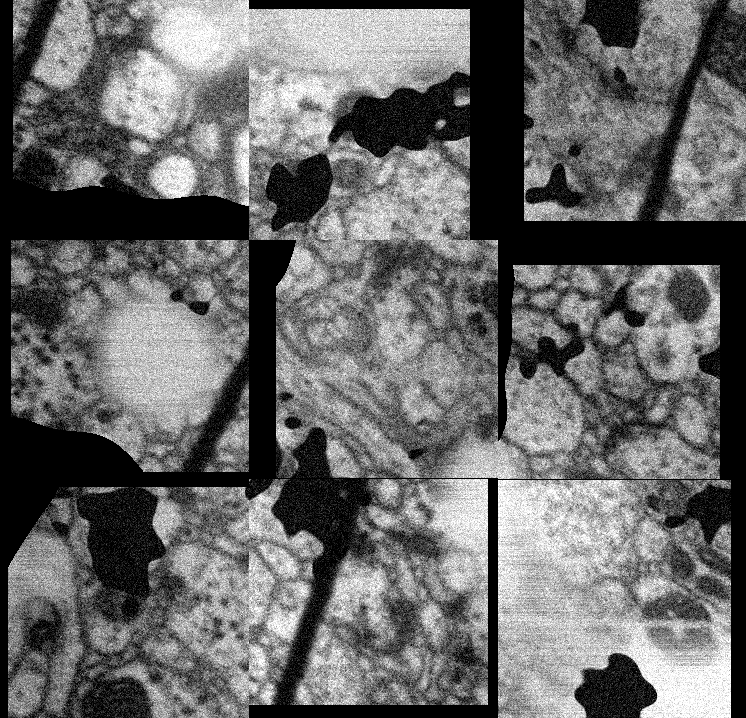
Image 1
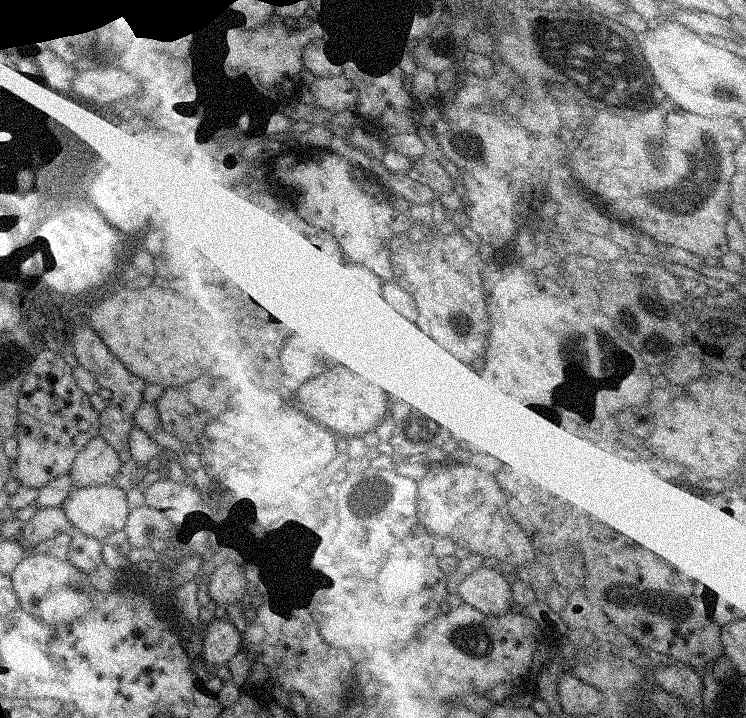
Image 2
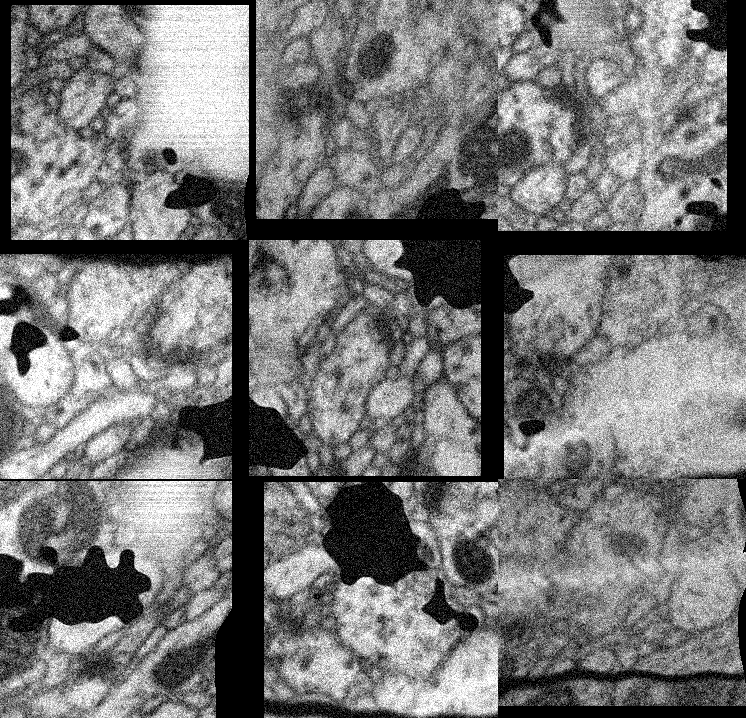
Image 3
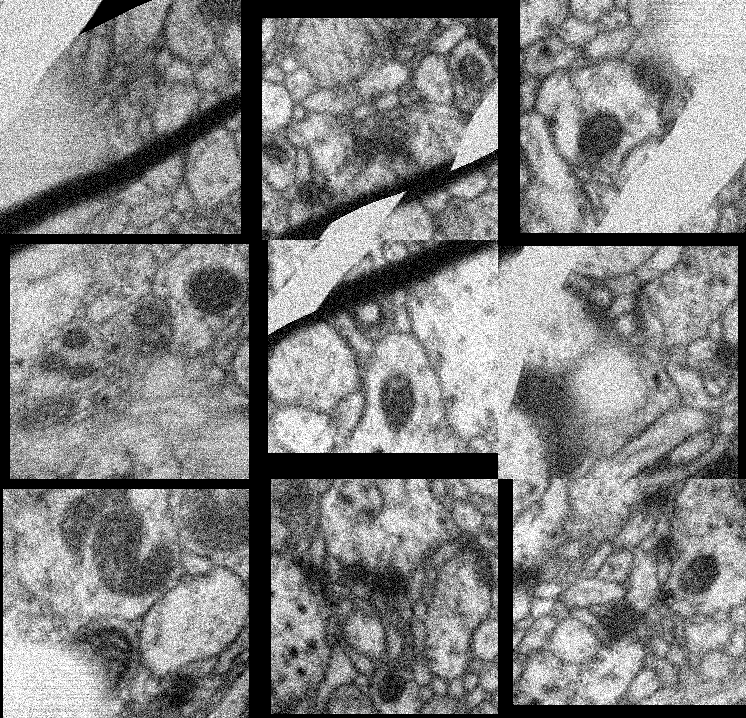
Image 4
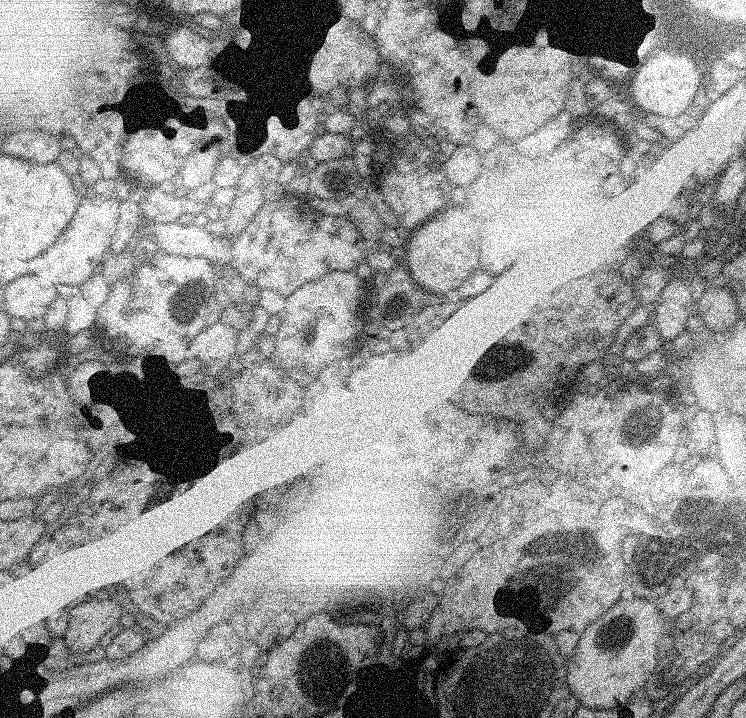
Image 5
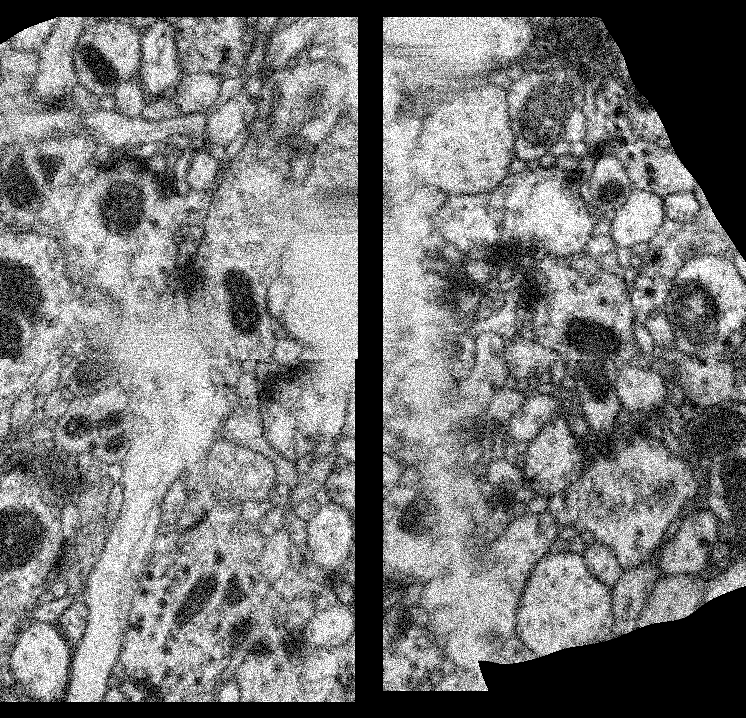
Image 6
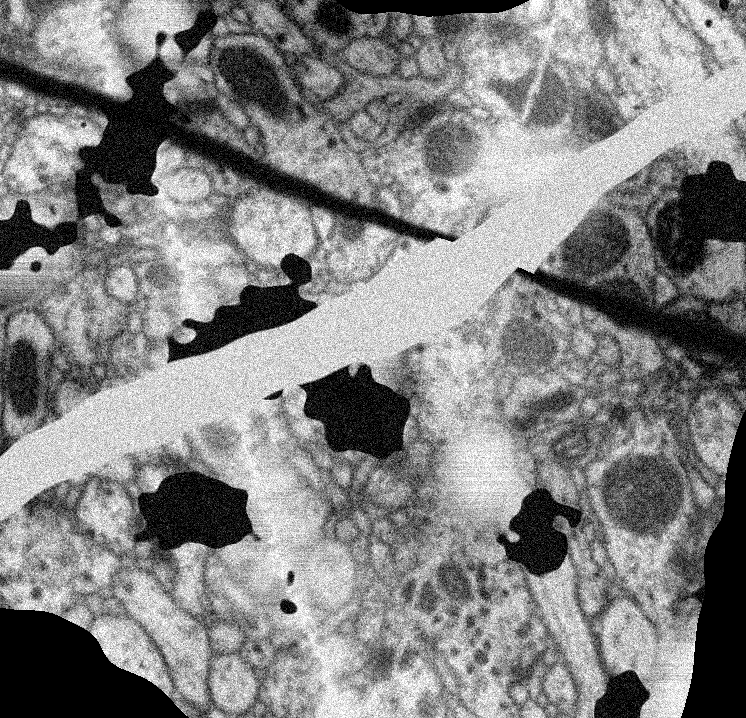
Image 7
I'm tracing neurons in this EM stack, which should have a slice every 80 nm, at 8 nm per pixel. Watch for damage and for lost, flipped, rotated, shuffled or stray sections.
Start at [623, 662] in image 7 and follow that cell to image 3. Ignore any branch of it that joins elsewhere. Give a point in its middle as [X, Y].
[161, 216]

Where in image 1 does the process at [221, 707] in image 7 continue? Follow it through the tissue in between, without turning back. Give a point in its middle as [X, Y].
[578, 313]

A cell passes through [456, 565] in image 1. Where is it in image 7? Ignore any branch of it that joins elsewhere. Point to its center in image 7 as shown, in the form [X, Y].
[371, 56]

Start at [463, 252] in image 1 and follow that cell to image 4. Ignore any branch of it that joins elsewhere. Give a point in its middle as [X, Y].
[174, 106]

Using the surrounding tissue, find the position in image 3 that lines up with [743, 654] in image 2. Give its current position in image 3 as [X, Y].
[71, 99]

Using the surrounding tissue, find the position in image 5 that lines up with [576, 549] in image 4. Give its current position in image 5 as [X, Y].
[627, 300]

